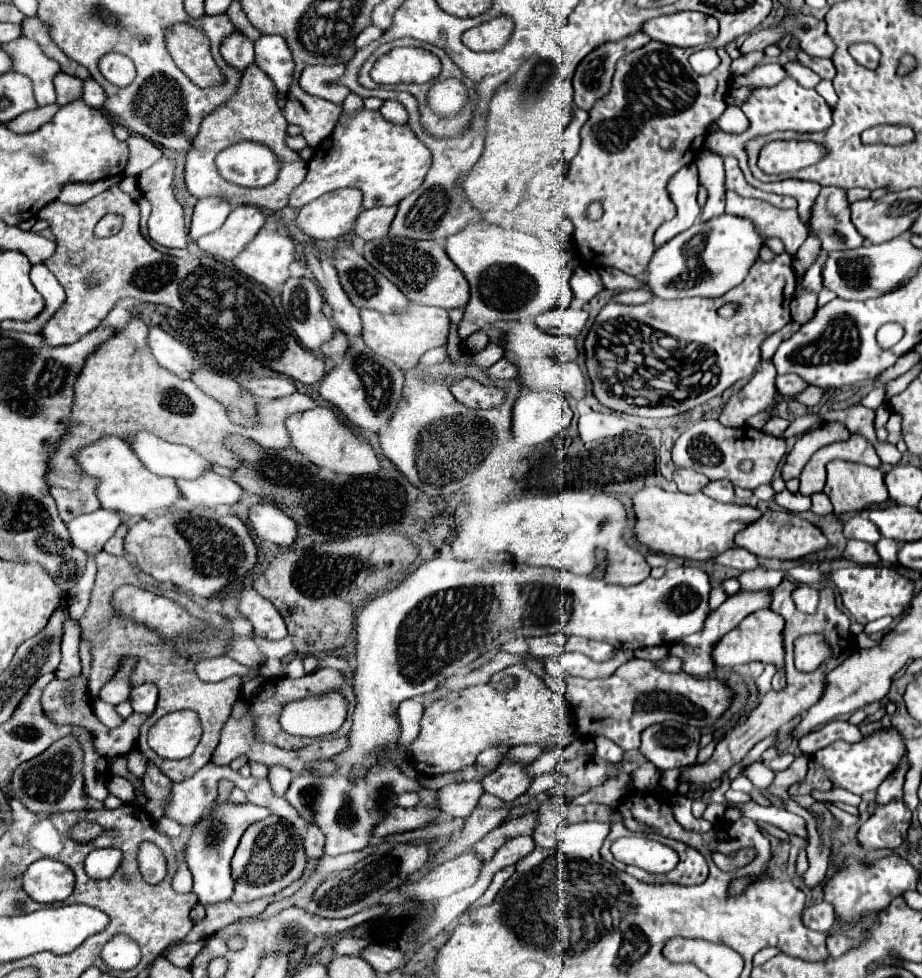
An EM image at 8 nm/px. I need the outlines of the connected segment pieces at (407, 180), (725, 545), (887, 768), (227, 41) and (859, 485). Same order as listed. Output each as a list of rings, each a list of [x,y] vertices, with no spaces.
[[[363,107],[355,113],[343,113],[339,117],[333,133],[315,149],[315,155],[309,159],[307,177],[291,191],[289,205],[301,209],[313,199],[343,187],[361,189],[365,209],[399,205],[403,197],[421,185],[429,167],[431,151],[417,139],[407,123],[389,123],[379,111],[369,111]]]
[[[643,487],[641,491],[635,493],[633,497],[635,503],[635,539],[643,545],[647,545],[649,549],[661,551],[665,555],[675,555],[675,557],[683,557],[683,559],[695,559],[695,561],[711,561],[713,557],[717,557],[719,553],[725,553],[727,549],[735,549],[735,535],[741,533],[747,525],[751,525],[753,521],[757,521],[757,517],[761,517],[763,513],[749,505],[725,505],[719,503],[703,493],[695,493],[695,495],[687,495],[687,493],[667,493],[661,487]]]
[[[895,727],[891,729],[879,729],[869,735],[865,735],[857,743],[847,741],[835,741],[827,745],[825,749],[819,749],[811,761],[809,761],[809,773],[803,781],[803,789],[799,795],[809,795],[813,789],[835,789],[843,787],[853,791],[855,795],[863,795],[867,791],[877,791],[877,787],[893,775],[893,771],[899,767],[899,761],[905,757],[905,743],[903,737]]]
[[[233,31],[229,37],[223,39],[221,55],[229,65],[243,71],[247,65],[253,63],[253,41],[247,39],[243,33]]]
[[[831,461],[827,465],[827,483],[823,491],[829,495],[835,509],[833,513],[837,515],[863,511],[889,499],[879,469],[849,461]]]

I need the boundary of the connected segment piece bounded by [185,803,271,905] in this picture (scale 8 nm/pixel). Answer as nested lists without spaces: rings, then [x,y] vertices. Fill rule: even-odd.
[[[223,803],[223,805],[215,805],[213,811],[209,815],[205,815],[191,833],[191,839],[187,841],[187,849],[185,849],[185,859],[187,865],[193,873],[193,893],[199,897],[201,905],[211,905],[211,903],[221,903],[231,899],[233,895],[233,877],[231,877],[231,859],[239,844],[239,839],[243,835],[243,831],[259,821],[271,815],[271,809],[267,807],[251,805],[231,805],[231,803]]]

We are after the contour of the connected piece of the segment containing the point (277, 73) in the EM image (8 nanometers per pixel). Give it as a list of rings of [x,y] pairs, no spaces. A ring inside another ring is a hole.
[[[279,35],[259,37],[255,41],[255,63],[273,79],[279,93],[287,93],[293,81],[295,63],[283,37]]]

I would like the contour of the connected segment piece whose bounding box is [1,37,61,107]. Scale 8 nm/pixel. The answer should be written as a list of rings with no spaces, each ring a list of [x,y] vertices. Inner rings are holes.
[[[19,37],[17,41],[1,45],[5,53],[11,57],[13,65],[11,69],[17,73],[23,73],[31,79],[37,105],[49,105],[55,103],[55,89],[53,89],[53,77],[61,71],[57,61],[51,61],[35,41],[27,37]]]

